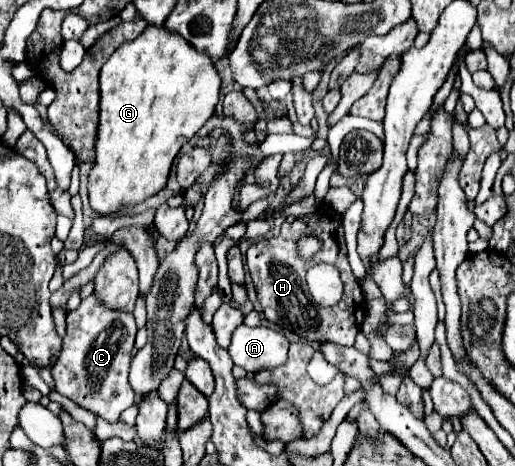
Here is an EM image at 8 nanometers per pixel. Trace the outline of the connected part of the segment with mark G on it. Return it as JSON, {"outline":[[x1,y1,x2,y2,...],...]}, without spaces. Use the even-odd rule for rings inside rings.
{"outline":[[148,24,144,28,144,32,134,38,124,42,110,58,108,62,102,66,100,70,100,126,98,126,98,140,96,140,96,160,94,160,94,168,90,172,90,182,88,182,88,196,90,196,90,206,94,210,98,210,100,214,112,214,116,210,120,210,122,206,134,206,142,200,146,200,148,196,154,196,156,192,160,192,166,186,168,180,168,172,172,168,172,162,176,158,176,154,180,152,180,148,212,118,214,108,220,100,220,74,212,62,212,58,200,50,196,50,190,42,186,42,178,32,166,30,166,26,154,26]]}

